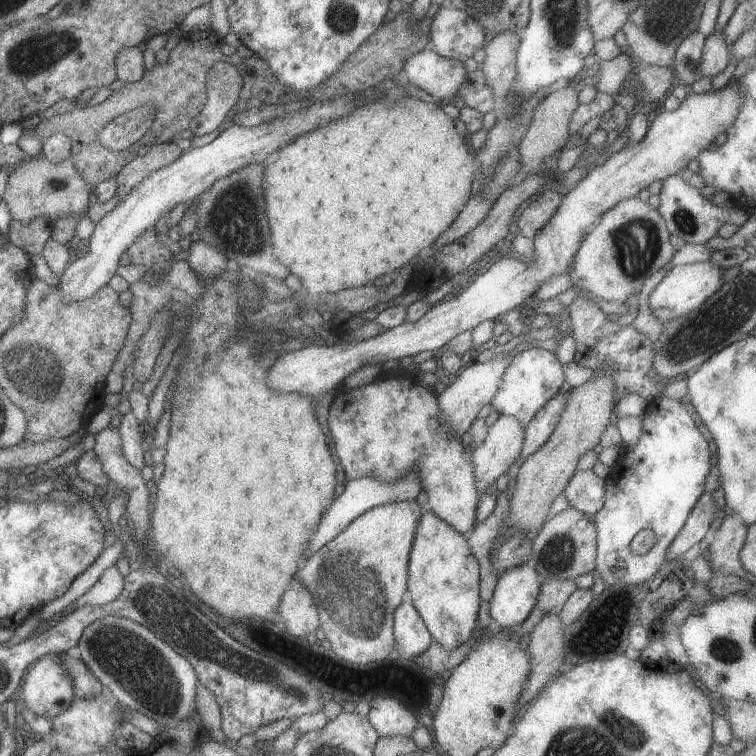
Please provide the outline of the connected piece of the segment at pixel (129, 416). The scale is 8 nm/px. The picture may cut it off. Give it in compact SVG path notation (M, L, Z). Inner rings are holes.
M130 410L122 419L119 425L121 434L121 441L123 446L123 453L130 464L142 470L146 466L144 461L144 448L142 448L142 440L144 439L144 432L142 432L141 422L135 418L134 413Z

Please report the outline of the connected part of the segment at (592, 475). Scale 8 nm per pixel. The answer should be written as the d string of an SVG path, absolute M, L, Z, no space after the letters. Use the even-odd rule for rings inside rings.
M580 469L572 475L564 495L570 507L593 516L604 506L606 487L606 480L601 479L593 469Z

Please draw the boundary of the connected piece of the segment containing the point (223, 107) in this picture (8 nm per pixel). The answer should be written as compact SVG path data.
M216 63L207 72L207 88L210 93L203 109L190 122L193 136L214 132L225 122L226 114L239 97L243 80L235 66Z

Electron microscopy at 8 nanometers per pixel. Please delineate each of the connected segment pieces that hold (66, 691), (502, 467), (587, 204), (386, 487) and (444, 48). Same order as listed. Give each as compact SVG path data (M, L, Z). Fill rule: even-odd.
M44 655L31 664L24 686L18 691L28 708L43 717L62 714L76 696L73 679L61 666L58 655Z
M500 415L488 427L483 443L472 452L479 494L484 493L487 486L496 482L521 456L526 429L516 417L510 415Z
M740 81L702 94L690 91L675 111L663 110L654 118L641 141L635 142L635 145L628 145L623 140L614 142L606 162L590 170L576 188L563 196L555 215L536 233L531 259L520 258L514 253L508 258L496 256L496 261L490 262L486 271L461 290L456 298L438 302L417 321L406 321L376 337L359 342L343 342L340 339L332 346L313 344L297 351L284 352L268 369L268 388L317 400L362 365L384 363L390 358L399 360L424 350L438 352L461 332L472 330L484 320L498 319L502 313L522 306L526 300L534 298L544 281L570 272L581 242L587 235L586 230L593 227L605 212L623 200L638 197L652 182L676 175L687 168L688 162L696 159L701 151L714 147L716 136L727 132L740 112L742 102Z
M414 473L391 483L385 483L376 477L362 477L347 481L345 491L338 498L335 498L333 505L322 515L320 524L313 531L309 545L305 550L305 556L307 558L312 557L314 553L318 552L319 548L336 538L351 522L354 522L367 510L380 505L414 500L420 492L422 492L421 482Z
M445 5L433 16L431 28L430 47L444 58L460 62L474 56L476 50L485 48L490 38L485 28L481 27L474 17L471 17L465 10L450 5Z

